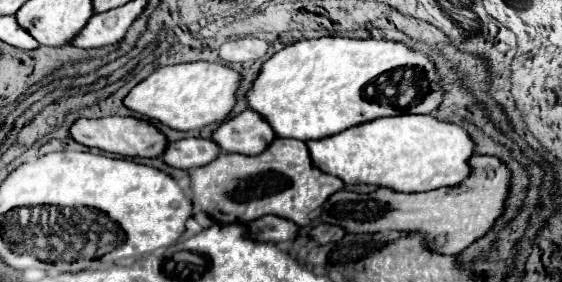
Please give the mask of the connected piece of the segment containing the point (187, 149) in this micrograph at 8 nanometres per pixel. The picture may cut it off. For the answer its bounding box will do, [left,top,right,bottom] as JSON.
[160,139,220,169]

